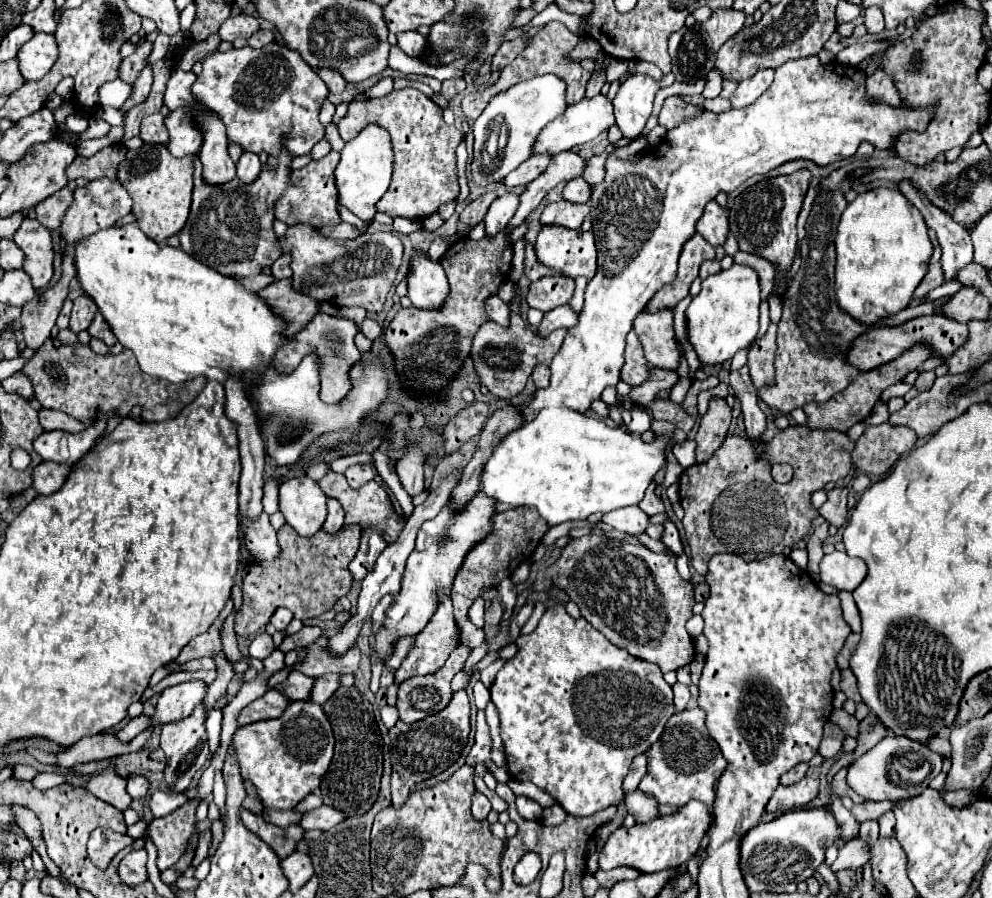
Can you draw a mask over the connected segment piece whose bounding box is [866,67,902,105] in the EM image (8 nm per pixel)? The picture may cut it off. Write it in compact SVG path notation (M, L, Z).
M878 67L874 71L874 75L870 75L866 79L866 87L868 87L868 95L872 95L874 99L884 99L884 101L888 101L892 105L902 103L902 99L898 95L898 89L894 85L894 79L882 67Z

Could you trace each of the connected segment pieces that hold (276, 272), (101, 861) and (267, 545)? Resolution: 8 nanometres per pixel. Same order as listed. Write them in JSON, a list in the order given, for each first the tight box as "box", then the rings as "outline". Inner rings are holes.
[{"box":[272,257,292,281],"outline":[[[280,257],[274,265],[272,265],[272,277],[276,279],[276,281],[280,281],[280,279],[288,279],[292,275],[292,271],[290,271],[290,259],[288,257]]]},{"box":[87,827,134,870],"outline":[[[98,827],[90,833],[90,841],[87,843],[88,856],[96,867],[105,870],[112,857],[126,845],[132,845],[132,841],[134,839],[130,839],[128,835],[112,833],[110,829]]]},{"box":[240,513,280,561],"outline":[[[262,513],[254,521],[244,517],[240,523],[242,523],[244,547],[264,561],[274,561],[278,557],[280,547],[276,541],[276,529],[270,525],[268,515]]]}]

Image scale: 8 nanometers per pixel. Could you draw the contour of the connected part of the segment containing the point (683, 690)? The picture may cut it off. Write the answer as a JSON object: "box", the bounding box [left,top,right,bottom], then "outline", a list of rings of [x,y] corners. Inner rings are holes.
{"box":[672,683,690,711],"outline":[[[674,683],[672,685],[672,691],[674,691],[674,705],[676,705],[676,711],[684,711],[686,709],[686,703],[690,699],[690,691],[686,685],[682,683]]]}

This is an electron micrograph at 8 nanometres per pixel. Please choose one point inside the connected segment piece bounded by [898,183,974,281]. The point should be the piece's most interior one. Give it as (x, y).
(956, 246)

